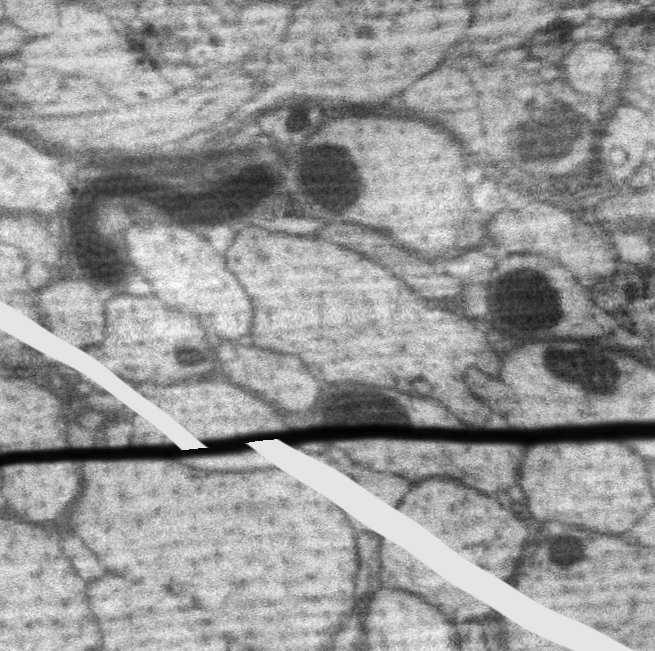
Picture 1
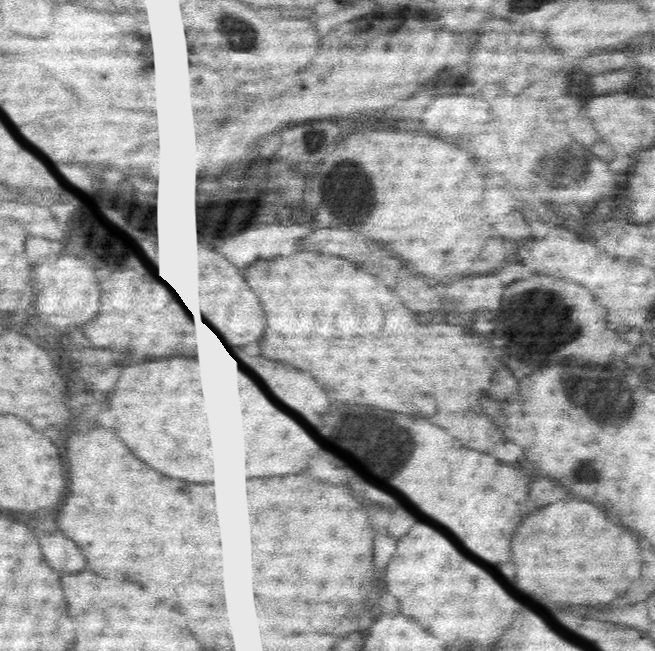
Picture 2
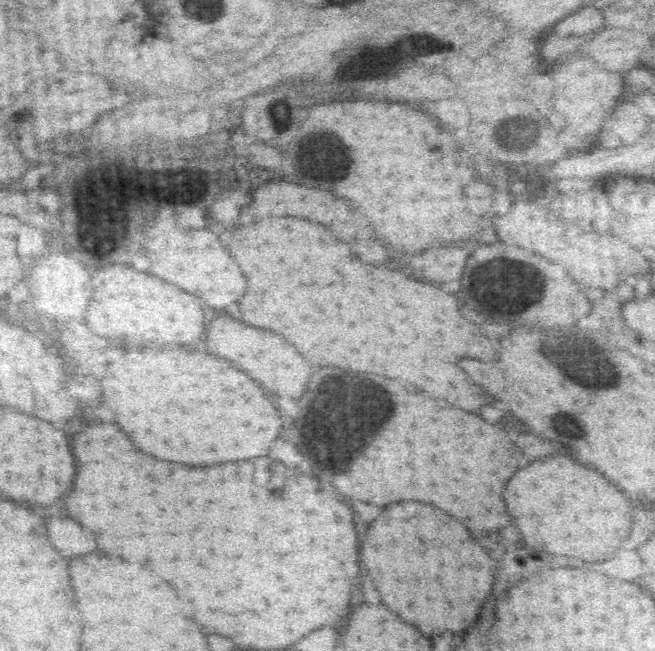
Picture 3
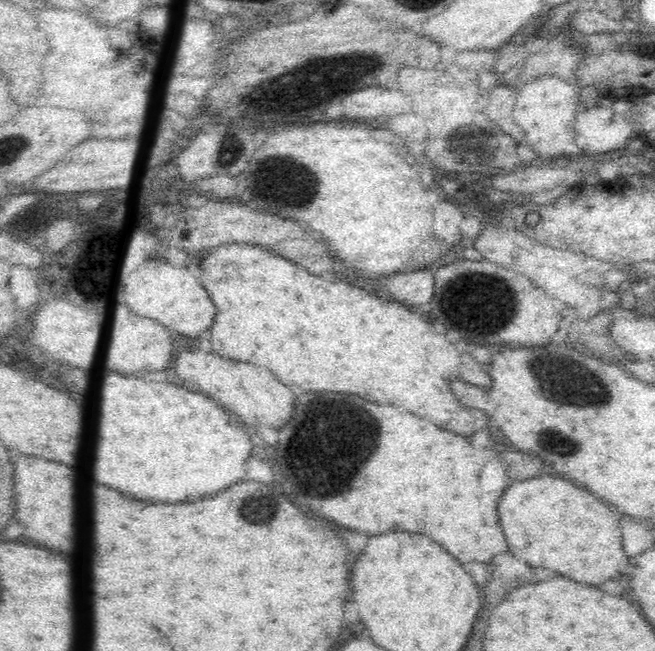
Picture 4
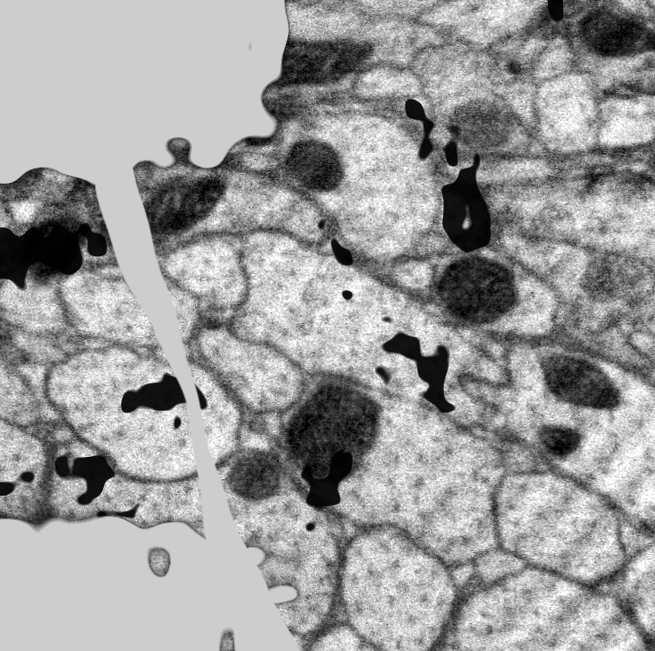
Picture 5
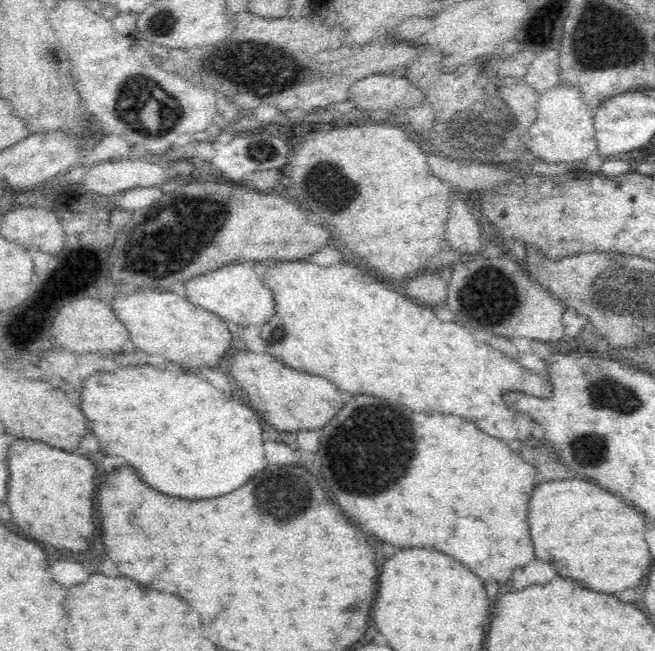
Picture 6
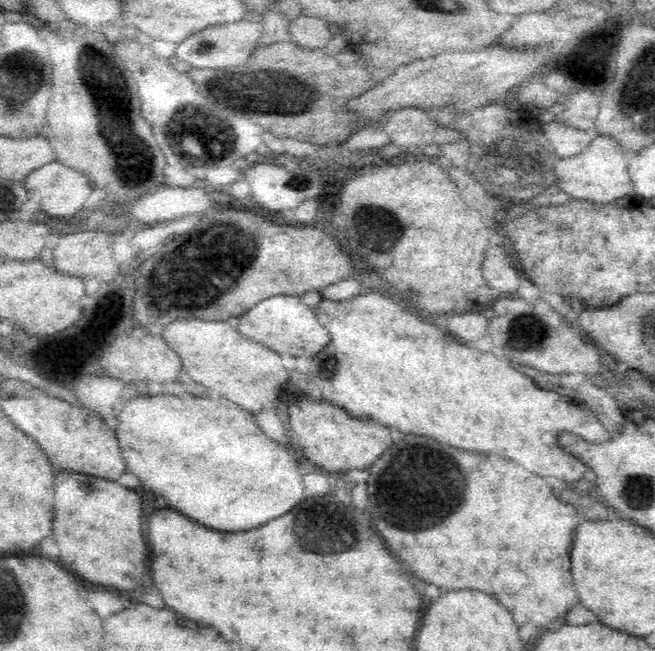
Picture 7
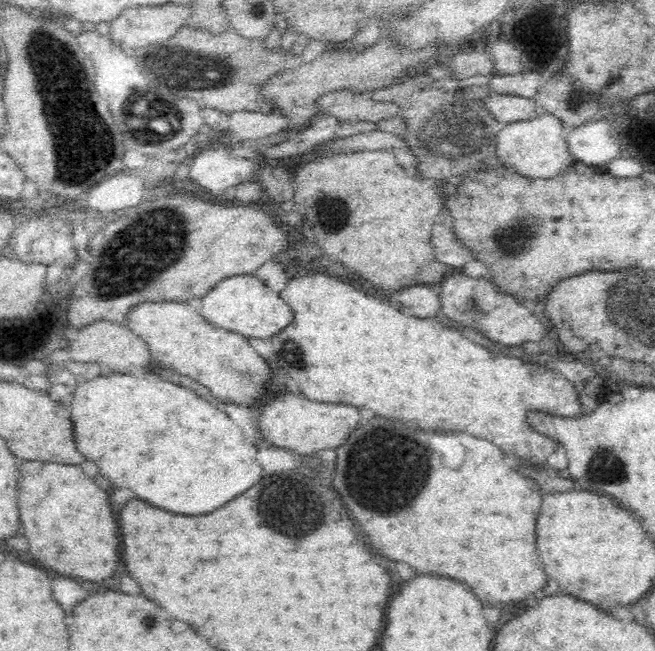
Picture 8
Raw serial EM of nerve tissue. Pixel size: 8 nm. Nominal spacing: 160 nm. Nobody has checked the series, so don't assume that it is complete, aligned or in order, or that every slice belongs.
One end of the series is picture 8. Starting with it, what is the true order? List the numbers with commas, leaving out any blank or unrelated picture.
8, 7, 6, 5, 4, 3, 2, 1

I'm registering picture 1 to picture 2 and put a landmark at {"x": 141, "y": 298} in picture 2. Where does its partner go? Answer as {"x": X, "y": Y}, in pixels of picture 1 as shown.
{"x": 149, "y": 327}

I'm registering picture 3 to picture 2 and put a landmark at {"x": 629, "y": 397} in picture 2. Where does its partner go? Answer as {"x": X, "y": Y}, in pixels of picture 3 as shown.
{"x": 607, "y": 357}

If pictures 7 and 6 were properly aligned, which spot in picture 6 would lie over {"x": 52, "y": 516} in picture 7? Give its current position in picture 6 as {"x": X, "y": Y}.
{"x": 13, "y": 496}

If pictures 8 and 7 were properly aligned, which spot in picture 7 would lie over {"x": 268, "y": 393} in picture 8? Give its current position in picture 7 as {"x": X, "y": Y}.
{"x": 310, "y": 420}

